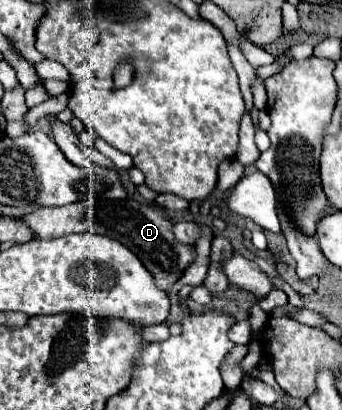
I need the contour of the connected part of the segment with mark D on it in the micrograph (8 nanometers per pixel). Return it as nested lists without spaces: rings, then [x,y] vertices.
[[[134,199],[126,201],[80,201],[66,207],[40,207],[38,211],[22,217],[36,237],[52,239],[62,237],[68,233],[98,233],[108,235],[110,239],[120,241],[126,245],[132,253],[138,255],[138,259],[144,263],[144,267],[154,275],[156,285],[164,291],[168,291],[180,277],[182,271],[194,261],[196,251],[190,245],[180,245],[172,237],[172,223],[154,207],[142,205]]]

